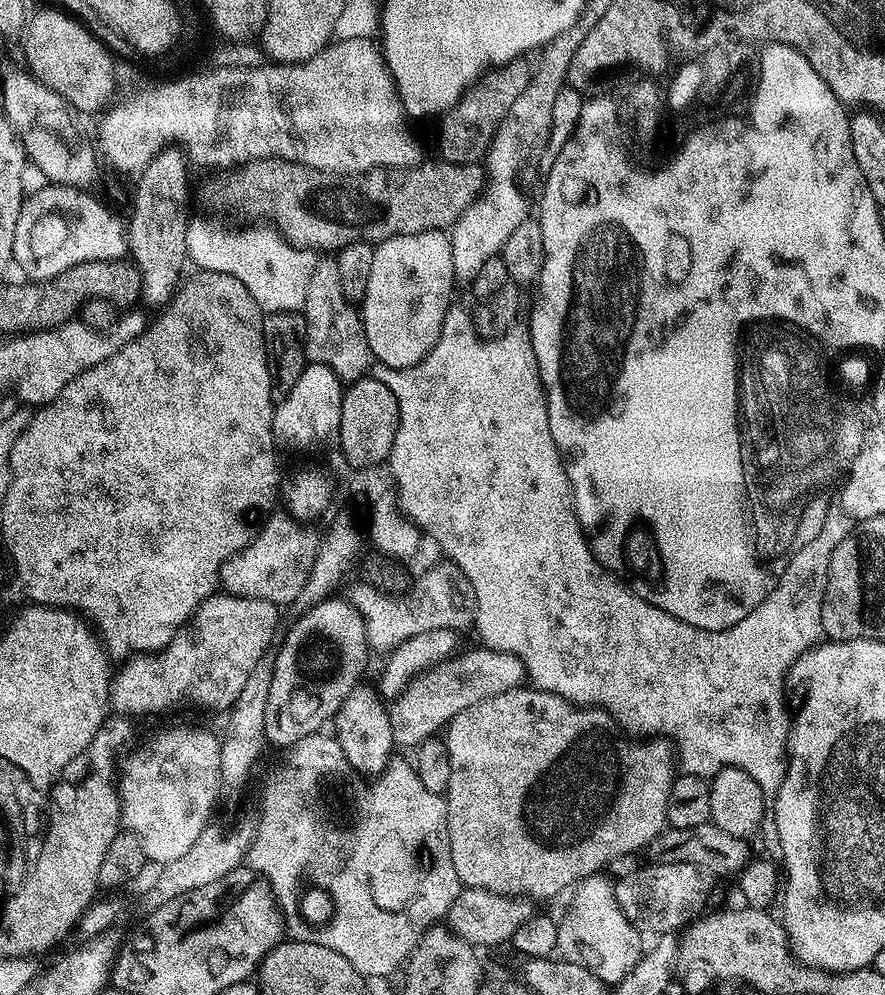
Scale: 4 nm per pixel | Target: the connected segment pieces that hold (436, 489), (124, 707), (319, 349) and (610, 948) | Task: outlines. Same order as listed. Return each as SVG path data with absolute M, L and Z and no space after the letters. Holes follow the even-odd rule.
M453 306L448 309L446 318L442 322L442 334L438 338L438 342L430 350L430 354L426 354L426 358L422 358L422 362L418 362L412 368L388 368L385 364L377 363L374 368L374 375L377 380L381 380L386 386L390 386L390 390L394 394L394 398L398 402L398 430L394 434L394 446L390 450L388 459L386 461L386 468L389 468L392 473L390 473L390 479L394 485L396 491L396 499L398 501L399 509L410 520L417 528L420 529L421 533L425 537L428 536L453 560L454 563L460 567L460 572L462 575L468 579L468 584L472 587L472 592L476 595L476 612L474 608L474 628L480 631L480 636L482 639L483 647L493 648L499 652L509 652L514 654L521 660L524 664L524 671L526 673L527 679L530 681L531 687L535 689L540 689L541 692L552 692L556 696L561 696L563 700L569 700L572 704L579 704L581 706L595 706L597 708L604 709L605 712L611 712L613 716L616 717L617 724L623 726L625 729L631 730L636 734L659 734L661 737L670 738L675 751L678 753L680 764L687 775L696 775L705 778L711 778L716 775L720 769L728 768L741 768L746 770L747 774L750 774L751 778L754 778L754 782L758 782L758 786L762 786L762 794L766 798L775 798L778 794L778 790L782 786L784 781L784 770L786 767L786 745L788 742L788 730L790 727L790 716L789 713L784 713L784 680L789 679L790 673L792 671L793 662L803 654L803 652L808 651L809 648L815 648L817 644L821 643L822 637L824 636L824 627L822 626L822 598L824 597L824 591L826 590L826 582L828 581L828 571L830 570L830 557L834 554L834 550L842 542L842 538L846 538L849 532L852 531L854 527L854 521L852 517L848 516L842 510L832 510L827 513L828 516L820 524L820 529L814 532L812 536L812 541L810 546L802 546L802 550L798 550L798 554L794 554L794 558L790 558L790 566L786 566L786 570L780 575L780 581L778 586L769 594L766 598L766 602L762 602L762 606L758 606L750 614L746 614L746 618L742 618L742 622L738 622L738 626L730 626L726 630L721 632L711 632L710 630L698 630L694 626L690 626L686 622L682 622L678 618L674 618L670 614L666 614L666 610L658 610L658 606L650 606L650 602L646 602L642 598L638 598L633 594L632 589L620 579L619 576L614 572L608 571L604 565L596 561L596 556L592 553L592 547L588 545L588 537L582 531L580 527L580 520L576 516L576 509L572 503L572 483L568 480L568 470L566 467L565 457L562 455L559 448L557 448L554 438L550 434L550 422L548 421L548 403L544 400L544 388L540 384L540 375L538 374L538 366L536 365L536 359L534 358L534 350L532 349L532 341L528 338L527 327L524 326L513 326L513 328L506 333L505 336L493 336L491 338L485 338L476 332L476 327L472 321L472 313L466 307L459 308L459 306Z
M213 594L208 597L207 600L202 601L196 608L196 612L193 614L189 623L184 627L176 631L174 639L168 643L165 648L161 648L159 652L155 654L136 654L131 658L123 661L124 666L121 668L120 673L115 673L114 679L110 684L110 704L117 713L140 714L142 712L156 712L159 708L168 708L171 704L176 704L179 700L193 700L196 704L217 704L218 707L224 708L223 710L231 709L232 705L236 702L236 696L242 694L242 686L246 686L246 678L250 678L250 674L254 670L254 666L258 666L258 662L265 659L268 647L273 647L274 641L277 639L276 627L280 624L280 612L281 609L277 605L266 602L262 598L246 598L245 596L229 596L227 594Z
M324 254L319 257L312 266L309 285L302 296L302 315L304 317L304 355L313 364L325 364L340 377L341 381L351 382L360 379L369 371L374 357L368 349L366 334L364 333L364 321L361 313L354 309L353 301L346 298L342 292L342 278L338 274L338 262L335 255Z
M600 874L586 877L588 884L580 888L580 900L576 900L576 912L592 912L592 916L576 920L576 924L580 924L576 932L568 932L568 928L564 928L564 940L568 940L568 944L564 944L564 948L568 948L568 954L564 959L580 964L590 971L593 968L600 968L600 972L608 968L604 960L608 960L612 952L616 952L616 960L624 960L624 964L628 964L628 956L637 956L636 948L632 948L633 926L616 905L613 881L608 878L603 880L602 877ZM580 940L584 940L584 944L580 944Z

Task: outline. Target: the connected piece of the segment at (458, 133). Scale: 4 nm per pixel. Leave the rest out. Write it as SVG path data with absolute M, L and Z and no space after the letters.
M505 66L493 70L480 77L479 80L464 93L460 103L445 112L440 124L440 156L446 164L475 164L483 161L492 145L496 127L504 121L505 114L514 106L518 94L526 90L529 69Z

